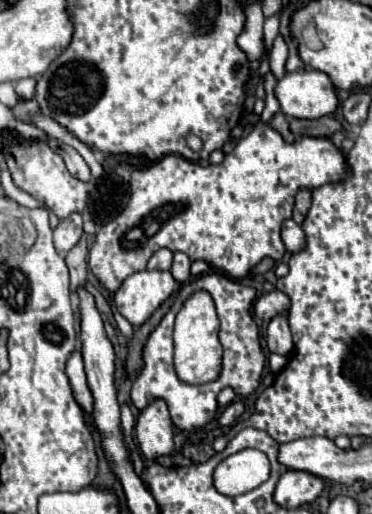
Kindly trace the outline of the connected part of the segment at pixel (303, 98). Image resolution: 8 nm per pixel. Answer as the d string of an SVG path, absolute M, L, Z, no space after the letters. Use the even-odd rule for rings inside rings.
M287 72L275 86L281 112L293 118L315 120L339 108L335 86L325 72Z

